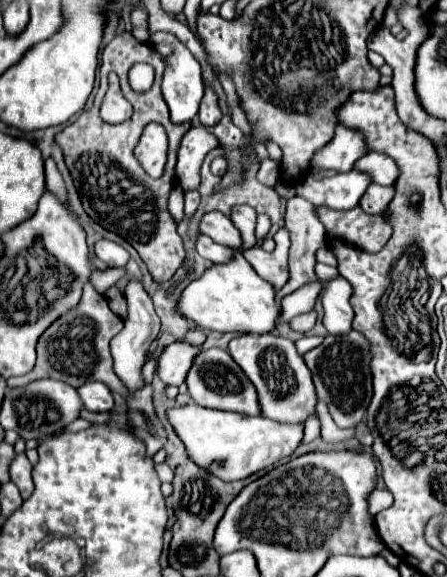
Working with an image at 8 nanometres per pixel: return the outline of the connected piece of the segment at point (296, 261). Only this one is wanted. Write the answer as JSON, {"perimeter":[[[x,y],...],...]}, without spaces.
{"perimeter":[[[297,196],[297,198],[289,198],[289,200],[287,200],[285,226],[287,226],[289,234],[291,234],[291,252],[289,252],[291,278],[289,278],[289,282],[277,292],[277,300],[281,300],[285,294],[295,292],[295,290],[301,288],[303,284],[317,280],[315,270],[313,270],[315,264],[317,264],[315,252],[327,246],[327,232],[325,232],[323,224],[321,224],[321,222],[317,220],[317,216],[315,216],[315,206],[313,206],[309,200],[305,200],[305,198],[299,198],[299,196]]]}

